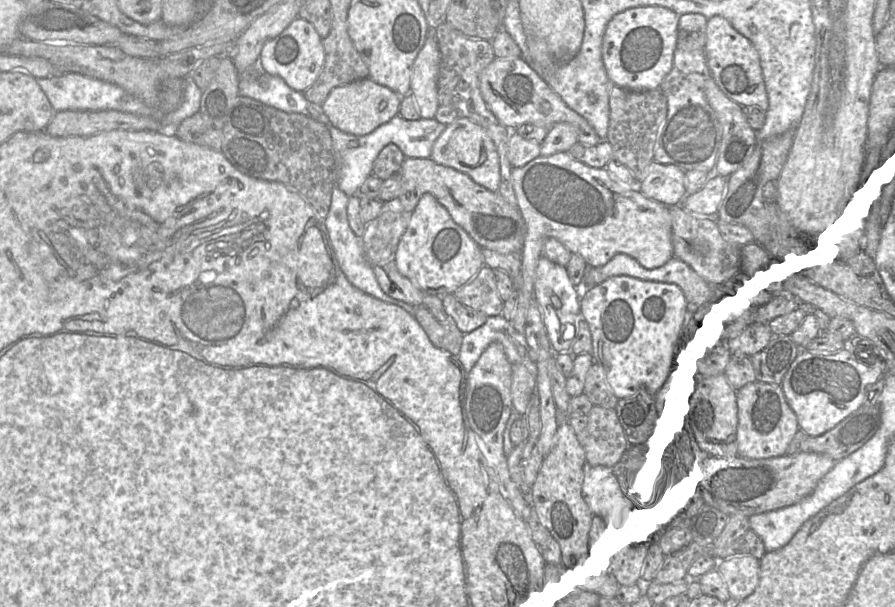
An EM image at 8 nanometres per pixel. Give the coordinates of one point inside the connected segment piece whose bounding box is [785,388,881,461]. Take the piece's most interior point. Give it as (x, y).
(853, 432)

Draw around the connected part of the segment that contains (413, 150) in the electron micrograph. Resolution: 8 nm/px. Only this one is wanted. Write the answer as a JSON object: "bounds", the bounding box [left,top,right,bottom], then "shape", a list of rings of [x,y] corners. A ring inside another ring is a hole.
{"bounds":[329,115,446,197],"shape":[[[397,115],[366,135],[354,135],[329,126],[336,159],[336,188],[349,197],[357,194],[360,186],[372,174],[373,163],[388,144],[396,145],[406,158],[429,158],[433,144],[446,125],[434,118],[407,120]]]}

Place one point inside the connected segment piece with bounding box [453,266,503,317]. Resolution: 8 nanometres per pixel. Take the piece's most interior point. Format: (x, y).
(480, 294)

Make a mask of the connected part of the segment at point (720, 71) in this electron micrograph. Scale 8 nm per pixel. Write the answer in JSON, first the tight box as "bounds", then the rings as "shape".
{"bounds":[705,16,766,94],"shape":[[[714,16],[708,19],[705,55],[709,75],[718,88],[722,88],[722,91],[725,91],[723,89],[729,89],[728,86],[732,86],[733,92],[739,90],[740,93],[744,93],[744,91],[747,91],[749,94],[753,93],[753,89],[755,89],[753,80],[755,80],[755,76],[758,76],[756,78],[757,82],[760,82],[758,89],[766,92],[757,50],[751,41],[740,34],[724,17]]]}

